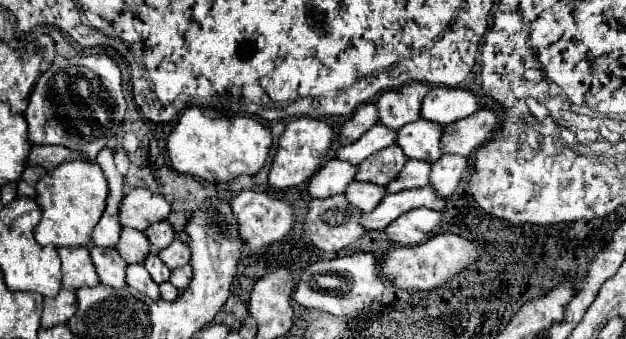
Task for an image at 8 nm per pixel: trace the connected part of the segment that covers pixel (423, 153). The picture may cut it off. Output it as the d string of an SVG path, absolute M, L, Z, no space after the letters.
M412 121L396 131L396 145L408 159L434 163L440 157L442 127L430 121Z

